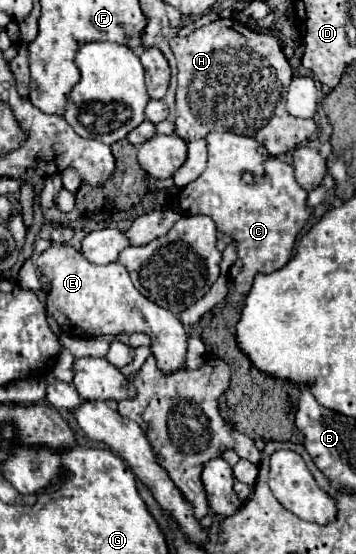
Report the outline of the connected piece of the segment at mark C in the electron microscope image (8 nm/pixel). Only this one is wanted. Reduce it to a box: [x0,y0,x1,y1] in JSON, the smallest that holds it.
[176,132,312,296]

